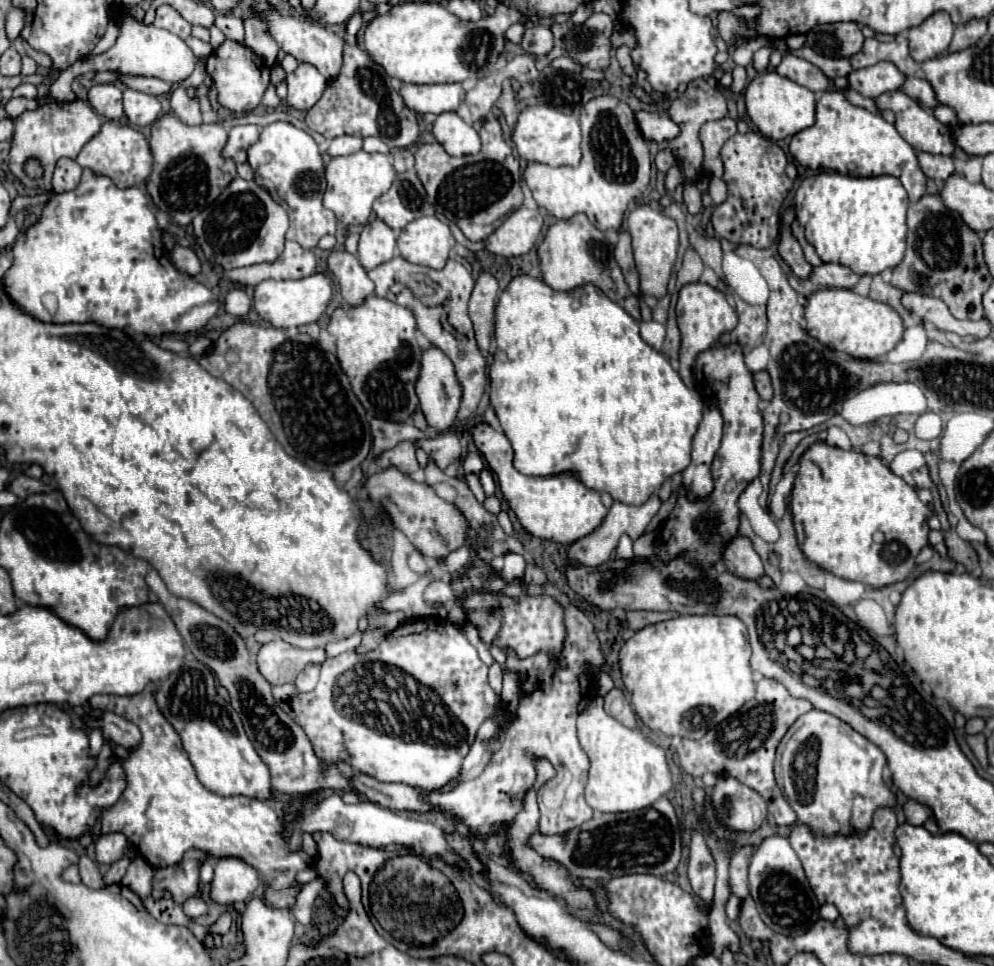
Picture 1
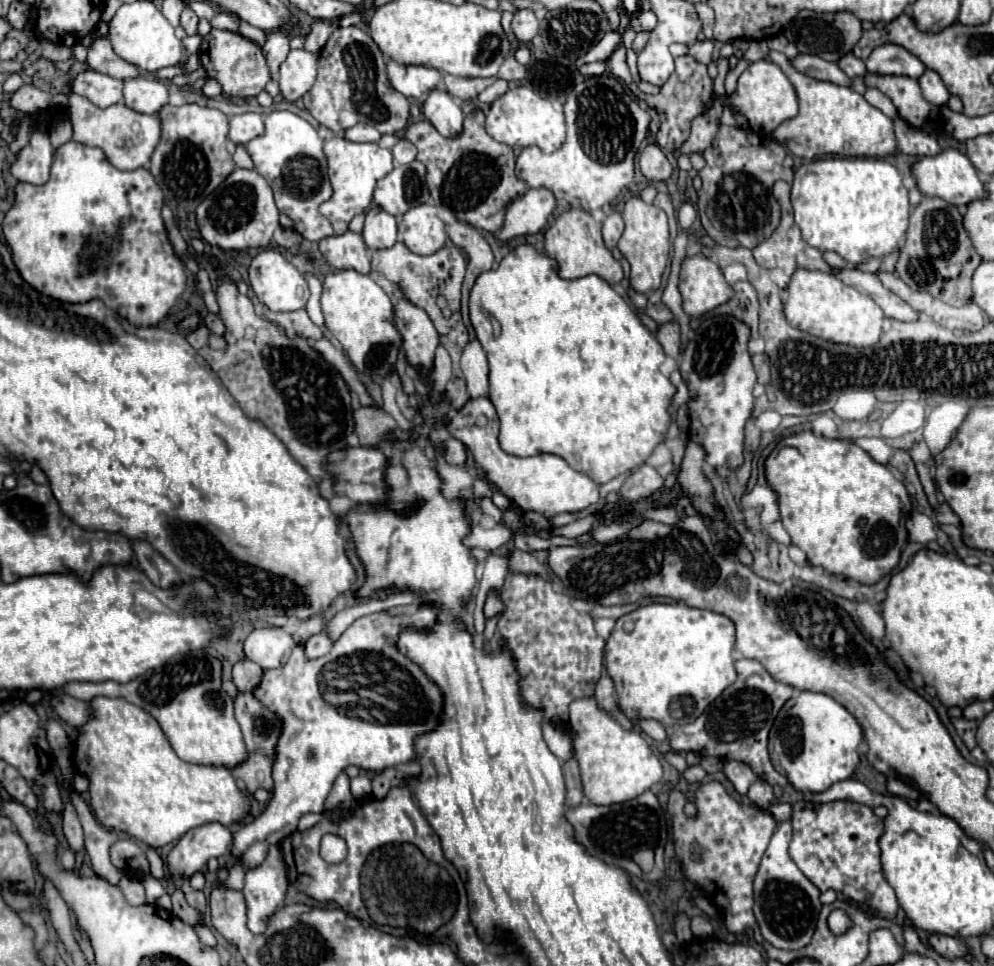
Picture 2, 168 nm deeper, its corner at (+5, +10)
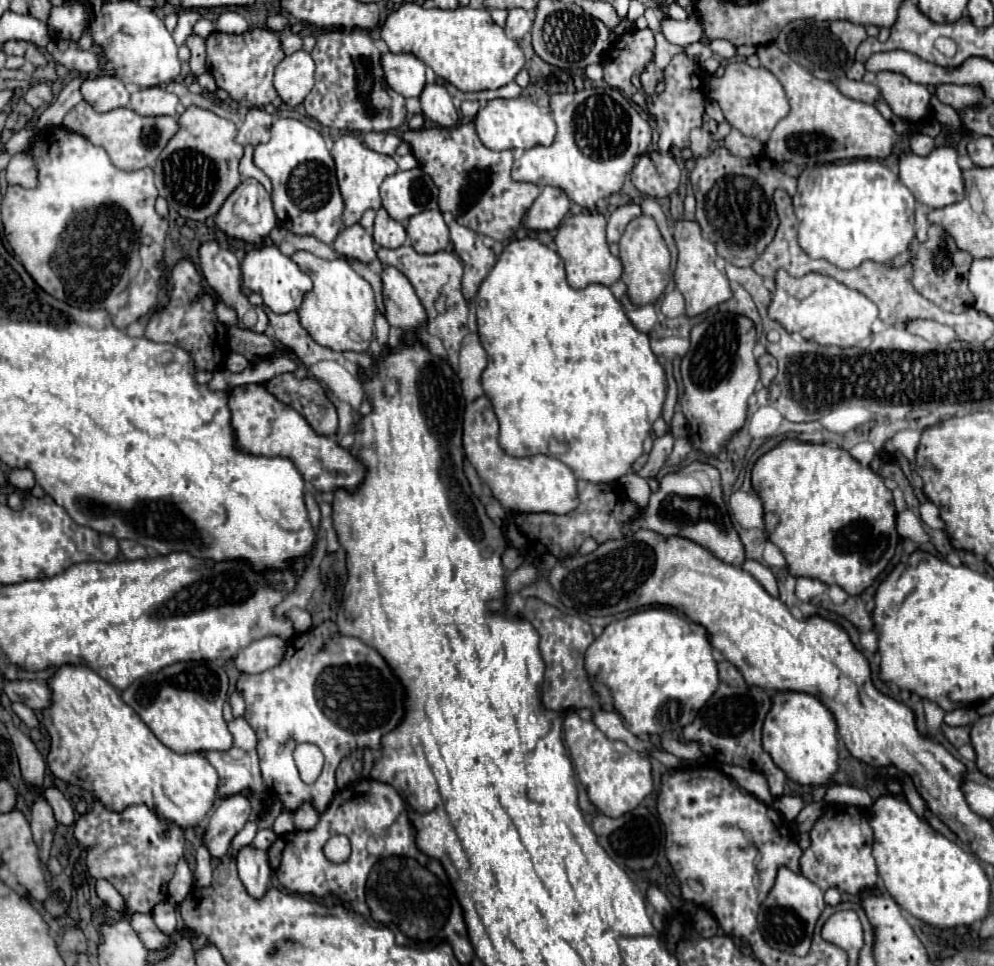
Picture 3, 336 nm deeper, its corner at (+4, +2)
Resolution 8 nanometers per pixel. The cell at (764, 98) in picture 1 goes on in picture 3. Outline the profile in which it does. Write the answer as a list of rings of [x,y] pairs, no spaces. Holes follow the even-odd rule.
[[[733,61],[727,65],[723,77],[707,77],[703,83],[703,89],[709,99],[719,103],[719,107],[731,127],[739,129],[747,137],[761,141],[761,145],[767,143],[777,121],[789,113],[789,103],[787,103],[783,85],[765,67],[753,69],[743,61]]]

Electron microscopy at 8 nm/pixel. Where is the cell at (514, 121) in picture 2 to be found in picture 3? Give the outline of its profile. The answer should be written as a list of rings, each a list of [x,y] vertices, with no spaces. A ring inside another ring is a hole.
[[[520,95],[515,99],[491,99],[475,115],[475,129],[481,143],[487,149],[529,149],[535,145],[551,145],[555,137],[555,121],[551,117],[550,104],[535,105],[529,95]]]

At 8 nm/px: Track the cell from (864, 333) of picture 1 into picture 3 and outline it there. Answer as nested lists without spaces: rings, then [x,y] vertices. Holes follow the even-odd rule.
[[[779,269],[775,275],[775,293],[769,303],[769,317],[781,323],[789,333],[799,333],[819,345],[853,347],[871,335],[871,325],[877,319],[877,305],[833,277],[821,273],[791,277]]]

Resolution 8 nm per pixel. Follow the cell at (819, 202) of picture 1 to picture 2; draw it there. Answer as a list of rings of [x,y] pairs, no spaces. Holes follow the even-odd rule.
[[[826,157],[804,163],[792,183],[796,225],[808,245],[834,251],[848,263],[882,259],[898,249],[908,229],[908,191],[894,165],[884,159]]]

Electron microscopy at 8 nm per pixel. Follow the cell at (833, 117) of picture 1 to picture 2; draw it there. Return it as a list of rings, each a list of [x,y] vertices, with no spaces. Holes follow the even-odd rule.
[[[770,51],[770,59],[782,67],[782,71],[790,77],[792,85],[798,93],[800,113],[794,119],[784,121],[774,137],[780,145],[786,145],[790,153],[802,159],[814,159],[820,155],[840,155],[840,157],[888,157],[888,153],[896,153],[896,137],[892,119],[886,117],[880,109],[872,107],[860,93],[850,87],[840,87],[826,81],[816,81],[808,75],[796,73],[792,69],[786,55],[778,51]]]

